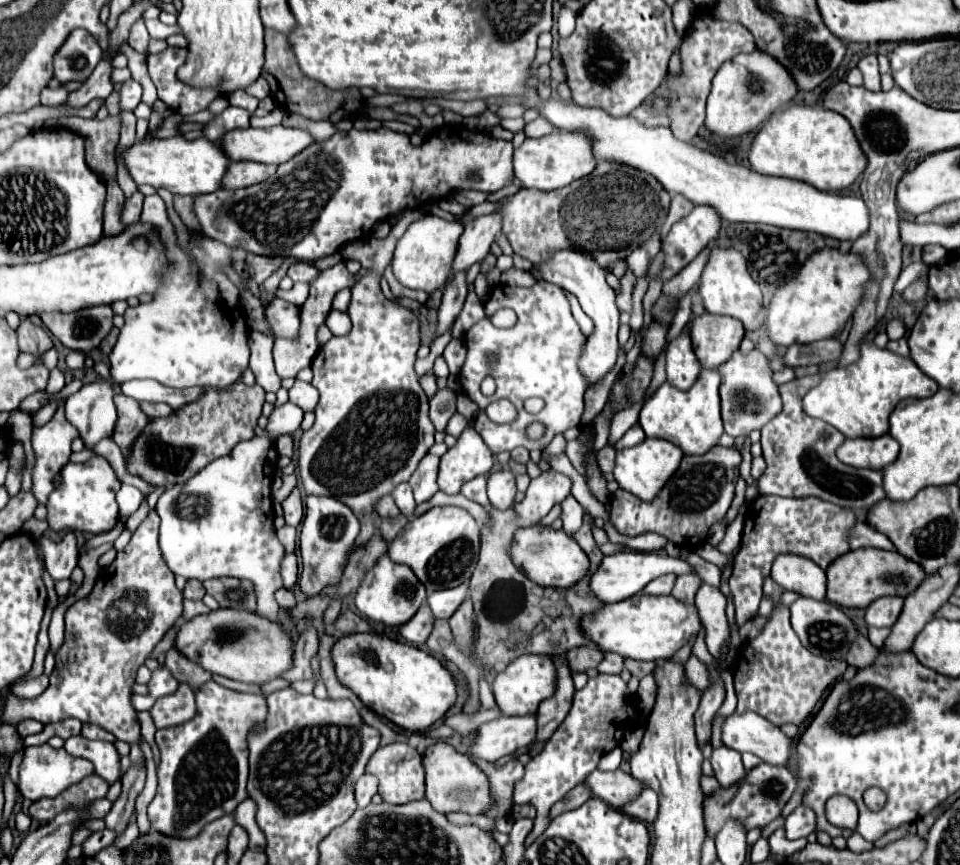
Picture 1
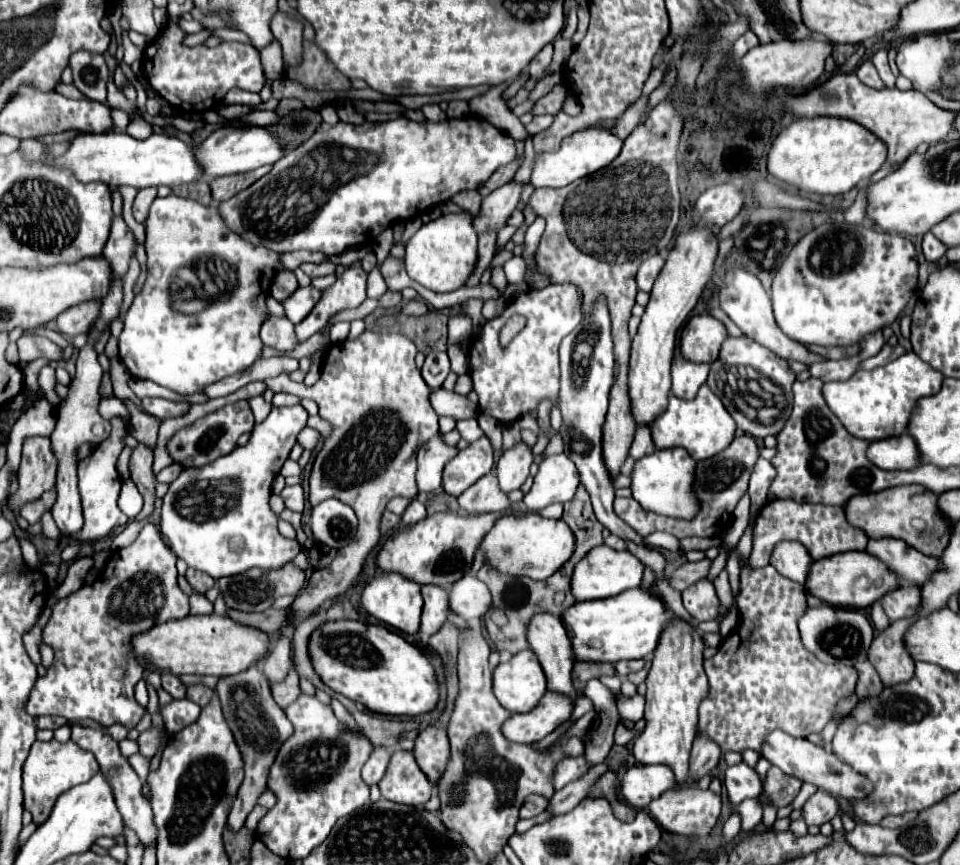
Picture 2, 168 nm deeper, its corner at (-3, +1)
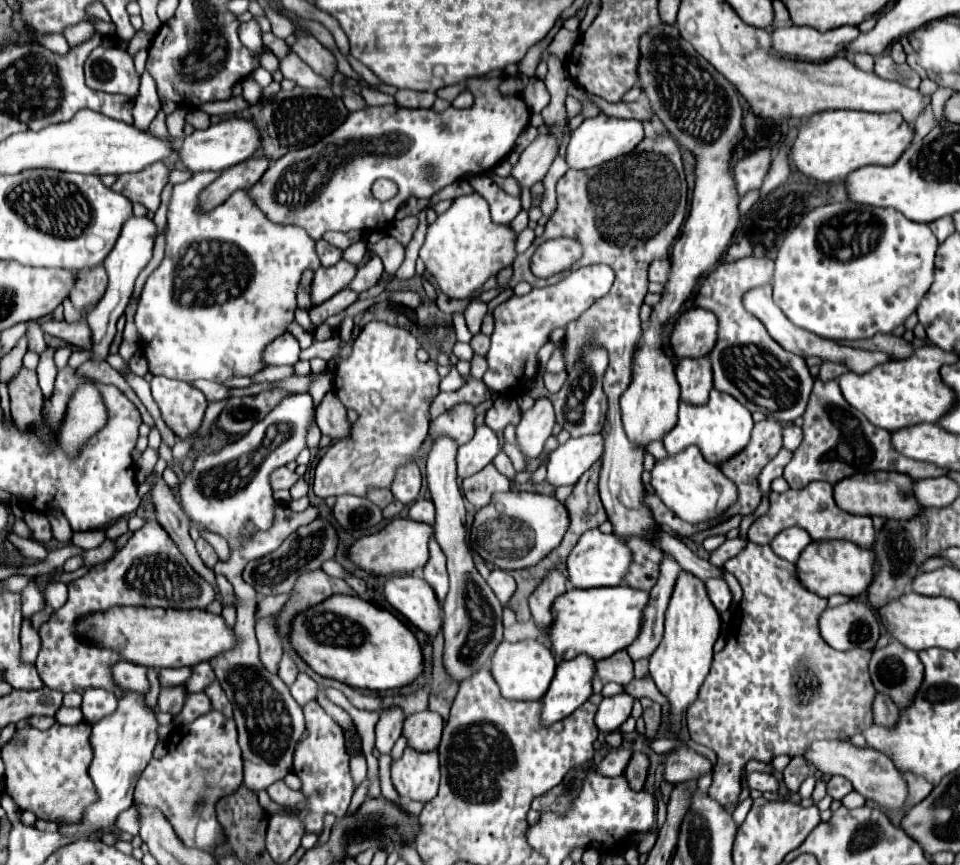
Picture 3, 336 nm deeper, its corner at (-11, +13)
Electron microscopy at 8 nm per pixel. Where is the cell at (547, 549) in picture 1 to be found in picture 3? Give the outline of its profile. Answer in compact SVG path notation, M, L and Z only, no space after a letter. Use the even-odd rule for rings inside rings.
M504 492L480 508L470 526L470 548L488 564L502 570L530 568L554 550L570 524L566 508L554 498L538 492Z

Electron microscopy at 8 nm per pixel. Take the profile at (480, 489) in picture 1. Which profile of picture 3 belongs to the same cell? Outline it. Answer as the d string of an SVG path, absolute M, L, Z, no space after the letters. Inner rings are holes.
M488 464L484 470L462 482L462 492L474 504L476 510L486 506L492 494L508 490L510 490L510 480L504 474L500 474L492 464Z

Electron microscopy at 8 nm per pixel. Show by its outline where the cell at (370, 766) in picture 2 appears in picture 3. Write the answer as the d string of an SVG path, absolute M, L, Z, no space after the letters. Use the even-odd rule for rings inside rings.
M390 706L380 714L380 720L376 724L376 748L380 754L390 754L394 742L402 734L402 722L404 722L404 712L400 706Z

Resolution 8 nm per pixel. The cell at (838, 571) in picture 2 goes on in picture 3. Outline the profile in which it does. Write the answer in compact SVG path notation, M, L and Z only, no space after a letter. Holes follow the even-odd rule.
M830 540L830 542L812 542L806 546L796 562L796 576L804 588L810 592L828 598L832 594L846 594L846 596L862 596L874 578L874 552L872 548L858 548L856 544Z

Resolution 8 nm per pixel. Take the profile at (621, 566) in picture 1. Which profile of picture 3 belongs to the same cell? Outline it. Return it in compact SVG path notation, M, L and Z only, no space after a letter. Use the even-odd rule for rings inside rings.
M592 528L584 532L578 540L578 544L568 554L566 572L568 580L574 584L574 588L598 588L598 586L618 586L622 584L624 574L630 566L630 550L626 544L622 544L612 534L602 534L598 528Z

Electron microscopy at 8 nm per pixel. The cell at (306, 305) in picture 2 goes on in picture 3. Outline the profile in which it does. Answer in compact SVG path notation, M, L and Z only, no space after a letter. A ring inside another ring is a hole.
M340 260L330 268L318 268L312 282L312 304L322 304L326 298L332 298L336 292L344 290L356 276L356 270L358 266L346 260Z

